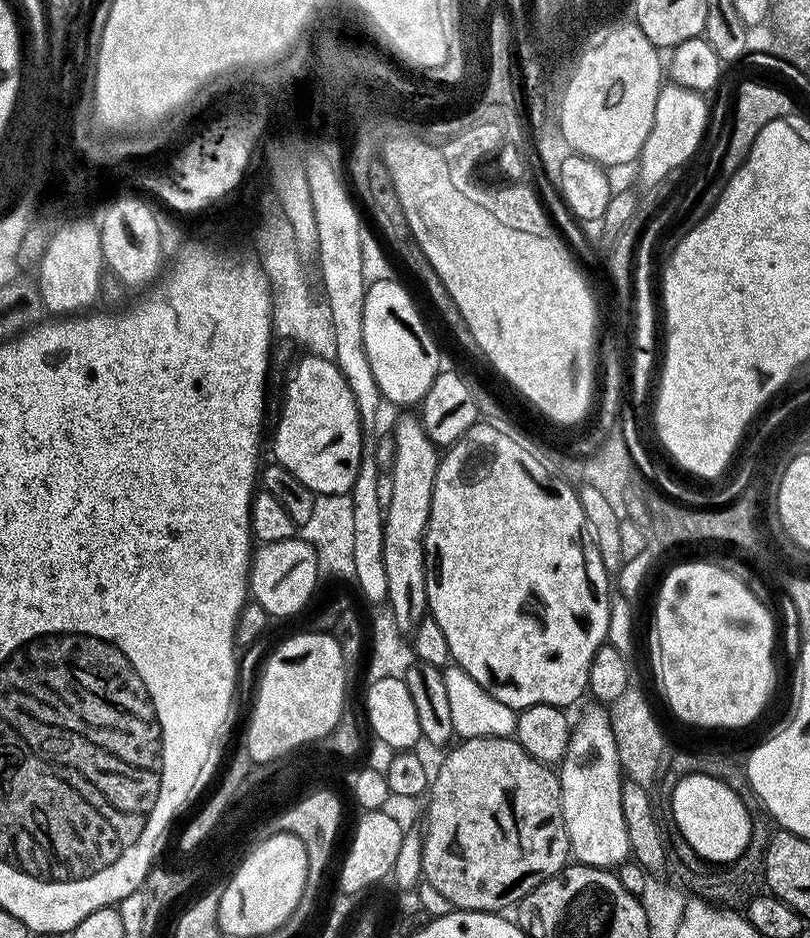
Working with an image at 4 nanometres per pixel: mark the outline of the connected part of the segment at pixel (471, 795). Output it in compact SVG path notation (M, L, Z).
M483 736L482 738L461 739L455 746L449 747L440 764L440 769L435 769L430 780L430 791L427 793L428 813L422 816L422 833L424 845L422 846L423 879L442 898L446 898L453 909L466 912L494 912L503 913L503 908L511 909L520 903L520 899L530 894L546 878L558 874L569 863L570 849L568 847L568 835L562 818L562 798L560 797L559 775L549 765L543 764L526 752L516 738L507 736Z

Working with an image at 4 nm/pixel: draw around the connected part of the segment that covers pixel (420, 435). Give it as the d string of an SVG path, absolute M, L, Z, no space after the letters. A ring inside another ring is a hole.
M401 415L391 435L394 440L393 496L383 513L384 558L389 591L386 605L392 611L397 630L401 634L411 634L428 612L424 535L428 529L441 453L417 417L415 420L412 416Z

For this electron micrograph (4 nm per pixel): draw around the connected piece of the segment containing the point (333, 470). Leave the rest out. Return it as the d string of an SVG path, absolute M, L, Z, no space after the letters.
M301 355L291 369L284 409L272 436L275 463L281 464L298 482L306 482L311 492L322 495L351 493L358 477L362 454L360 416L354 394L346 378L327 356Z

